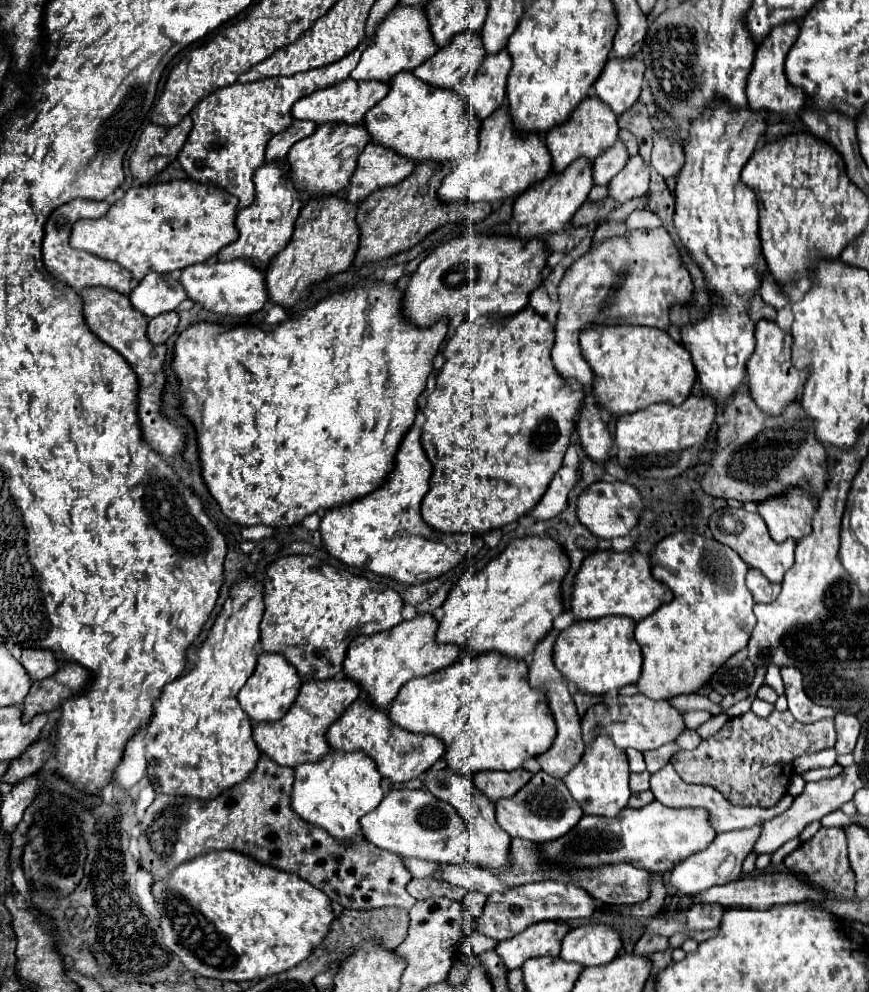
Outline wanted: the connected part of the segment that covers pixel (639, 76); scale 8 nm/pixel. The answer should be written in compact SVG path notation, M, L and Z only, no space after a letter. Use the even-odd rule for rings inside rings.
M610 57L594 83L596 95L612 107L616 115L622 115L640 97L644 85L646 65L638 57L614 59Z

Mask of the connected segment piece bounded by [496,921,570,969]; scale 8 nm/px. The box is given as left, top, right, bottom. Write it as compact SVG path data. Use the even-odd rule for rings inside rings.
M542 921L528 927L520 935L506 939L504 943L498 943L496 953L502 957L508 969L522 967L522 963L532 957L542 957L542 955L558 957L562 937L568 931L570 923L566 921Z

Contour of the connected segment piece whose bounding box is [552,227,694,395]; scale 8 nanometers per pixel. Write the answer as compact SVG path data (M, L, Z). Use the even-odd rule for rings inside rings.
M664 227L634 229L624 237L594 243L586 255L574 261L558 287L558 321L552 361L562 377L578 379L586 395L592 395L592 369L582 359L578 337L592 325L646 325L668 331L668 313L674 305L692 301L692 279L682 265L682 253Z

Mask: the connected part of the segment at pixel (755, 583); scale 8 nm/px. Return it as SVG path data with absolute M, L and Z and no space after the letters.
M750 569L746 575L746 585L754 595L756 603L774 601L780 593L780 583L770 583L758 569Z

